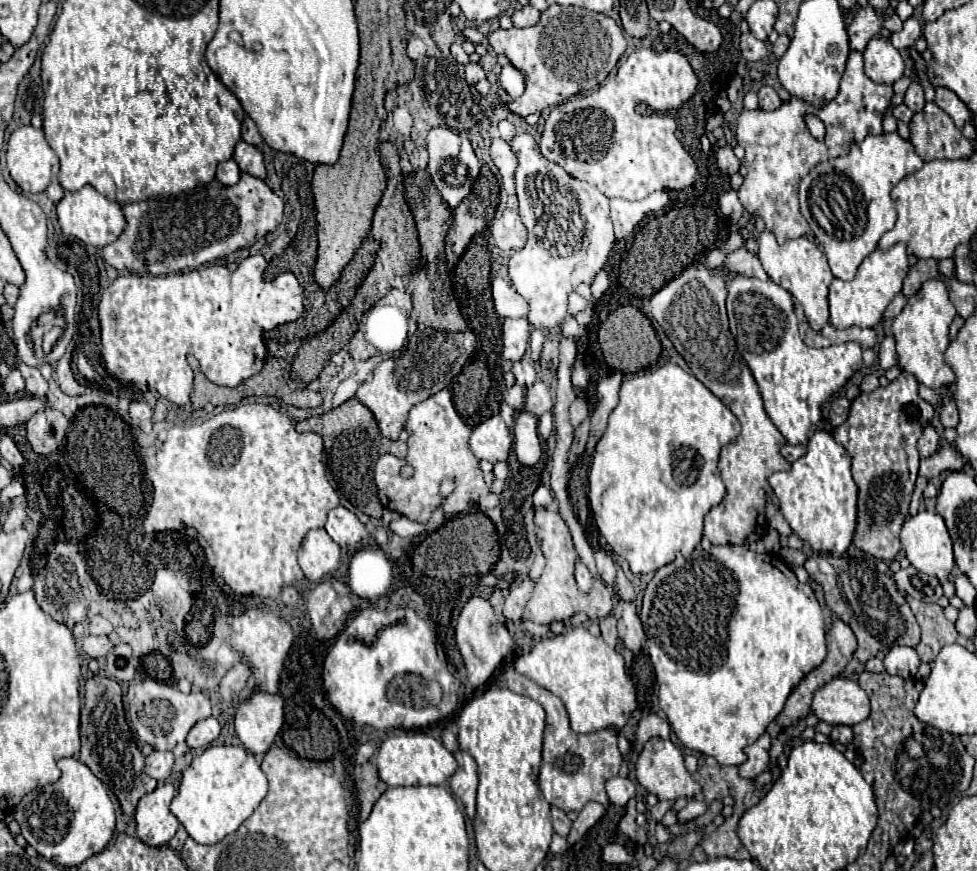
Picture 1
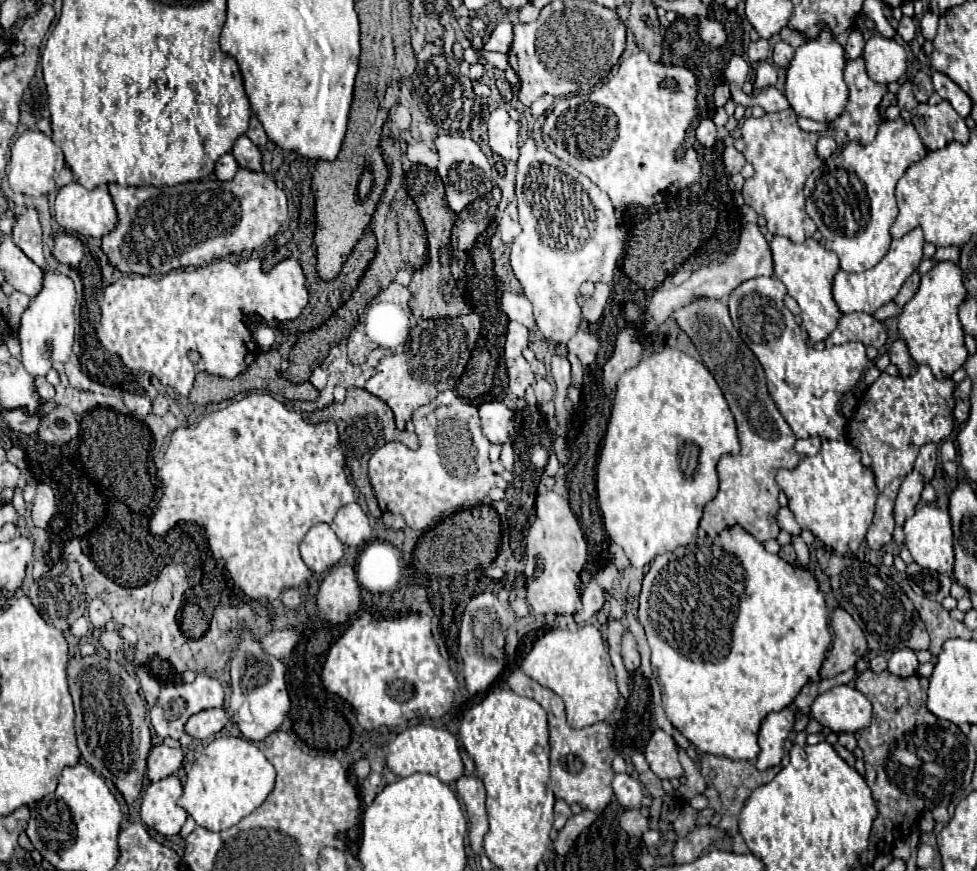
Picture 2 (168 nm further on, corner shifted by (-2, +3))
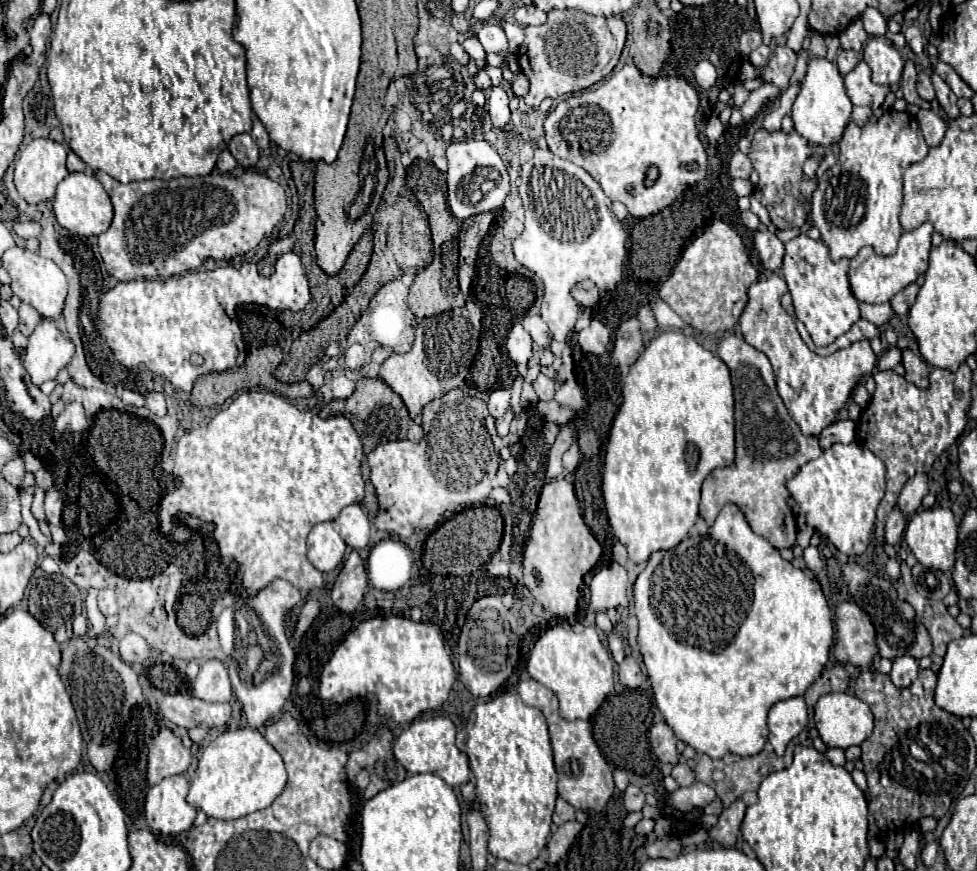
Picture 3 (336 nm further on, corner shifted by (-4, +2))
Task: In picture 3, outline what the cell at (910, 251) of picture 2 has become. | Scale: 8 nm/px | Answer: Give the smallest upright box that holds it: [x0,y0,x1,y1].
[848,222,934,304]

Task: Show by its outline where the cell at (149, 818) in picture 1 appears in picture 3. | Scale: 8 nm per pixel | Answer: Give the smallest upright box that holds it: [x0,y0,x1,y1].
[144,774,196,834]

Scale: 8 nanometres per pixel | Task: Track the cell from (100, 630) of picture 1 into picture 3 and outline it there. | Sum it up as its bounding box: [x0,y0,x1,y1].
[98,588,116,616]

